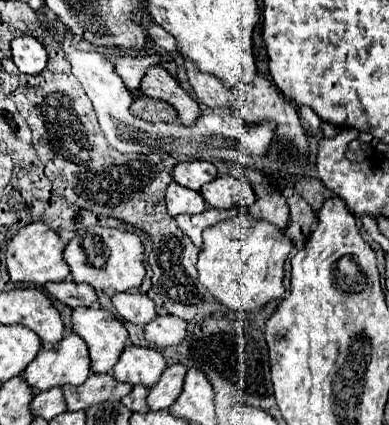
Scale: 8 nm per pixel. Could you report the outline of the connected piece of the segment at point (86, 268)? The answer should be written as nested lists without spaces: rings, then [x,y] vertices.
[[[80,228],[76,236],[68,242],[64,250],[64,260],[70,266],[74,282],[86,282],[94,286],[94,290],[114,290],[114,292],[128,292],[142,284],[146,274],[142,266],[142,252],[144,246],[136,234],[118,230],[118,228]]]

